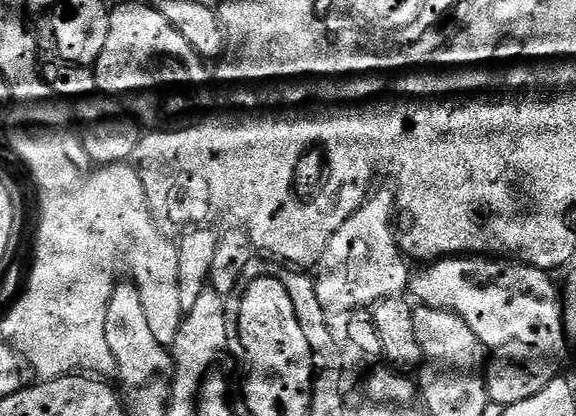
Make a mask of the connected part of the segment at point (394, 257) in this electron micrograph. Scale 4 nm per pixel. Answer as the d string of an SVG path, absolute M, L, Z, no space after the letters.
M385 206L369 210L365 218L361 218L361 214L355 211L343 224L341 233L331 236L331 244L327 244L325 254L315 267L318 307L329 316L334 316L333 314L348 316L355 310L371 308L384 298L400 298L408 291L411 281L411 269L409 270L408 265L410 266L410 263L397 247L395 222L385 222Z

